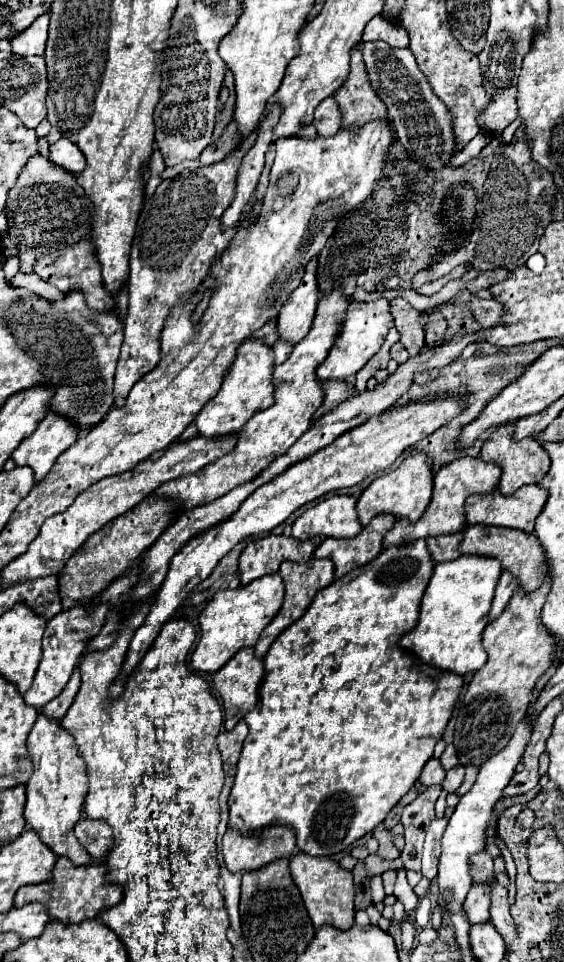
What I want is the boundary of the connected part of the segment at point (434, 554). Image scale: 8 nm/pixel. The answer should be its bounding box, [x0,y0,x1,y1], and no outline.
[427,531,463,563]

